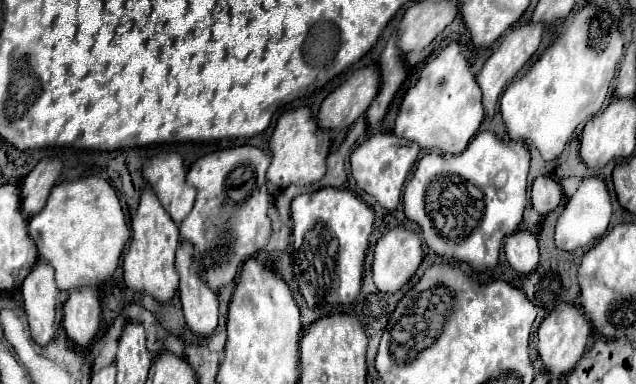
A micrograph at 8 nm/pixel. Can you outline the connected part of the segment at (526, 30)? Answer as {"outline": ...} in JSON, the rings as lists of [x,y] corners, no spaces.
{"outline":[[[523,23],[521,27],[513,27],[507,31],[507,35],[501,39],[499,49],[485,61],[483,69],[477,75],[477,85],[483,91],[483,105],[485,105],[485,117],[493,117],[495,115],[495,105],[499,101],[499,95],[503,93],[503,89],[521,73],[521,69],[525,67],[525,63],[533,57],[533,53],[537,51],[539,43],[543,37],[543,27],[541,23]]]}

